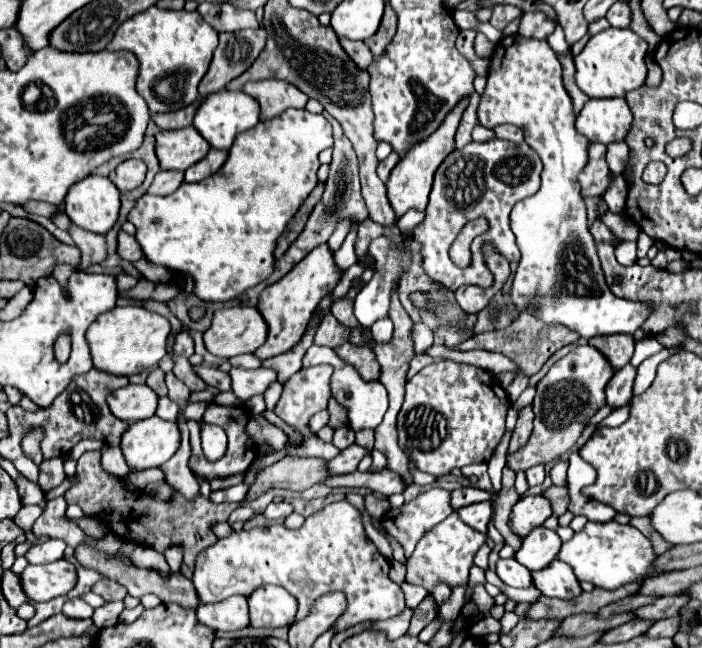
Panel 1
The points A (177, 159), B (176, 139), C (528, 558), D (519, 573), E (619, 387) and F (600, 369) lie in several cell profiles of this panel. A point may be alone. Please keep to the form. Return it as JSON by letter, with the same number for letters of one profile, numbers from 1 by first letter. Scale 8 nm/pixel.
{"A":1,"B":1,"C":2,"D":3,"E":4,"F":5}

